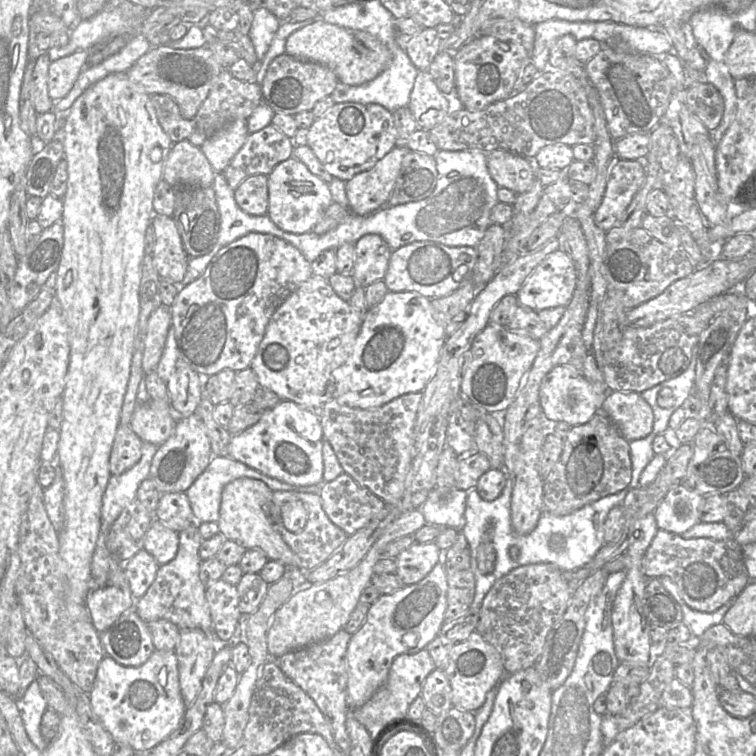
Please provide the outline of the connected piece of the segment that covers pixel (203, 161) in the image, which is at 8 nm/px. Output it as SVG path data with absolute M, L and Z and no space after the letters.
M183 140L173 144L164 165L162 179L174 188L211 187L215 174L200 147Z

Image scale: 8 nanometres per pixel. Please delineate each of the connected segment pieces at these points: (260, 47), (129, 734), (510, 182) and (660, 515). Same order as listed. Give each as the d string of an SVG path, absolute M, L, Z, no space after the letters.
M263 6L253 10L253 21L248 36L257 55L258 63L263 60L281 21Z
M154 650L140 666L124 666L105 655L98 665L93 688L89 693L91 706L115 742L130 746L136 752L148 752L175 731L186 707L180 691L178 660L175 651Z
M496 149L487 154L490 176L499 187L505 187L516 194L528 191L535 182L533 159Z
M680 483L672 487L654 511L659 529L681 535L700 521L705 496Z

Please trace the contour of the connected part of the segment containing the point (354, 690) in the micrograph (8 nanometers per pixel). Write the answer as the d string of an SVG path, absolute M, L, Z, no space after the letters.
M437 563L433 569L418 583L405 585L403 588L389 595L380 595L370 605L361 628L351 635L347 648L348 664L348 704L349 708L364 705L386 683L393 660L401 654L415 654L440 633L445 621L447 608L448 583L444 565Z

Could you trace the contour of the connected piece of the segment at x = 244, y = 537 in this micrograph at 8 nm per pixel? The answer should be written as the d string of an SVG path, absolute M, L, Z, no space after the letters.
M238 478L228 483L222 491L220 516L217 522L219 533L227 540L233 540L247 550L262 551L269 560L300 568L300 560L272 526L270 516L272 496L273 491L261 480Z

